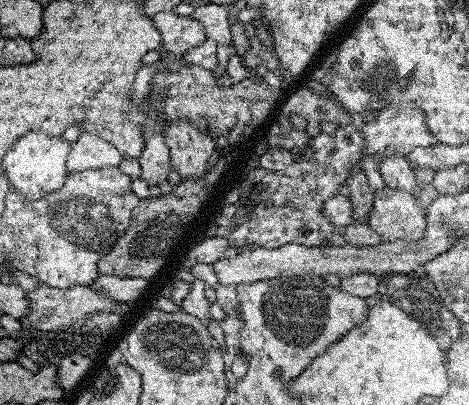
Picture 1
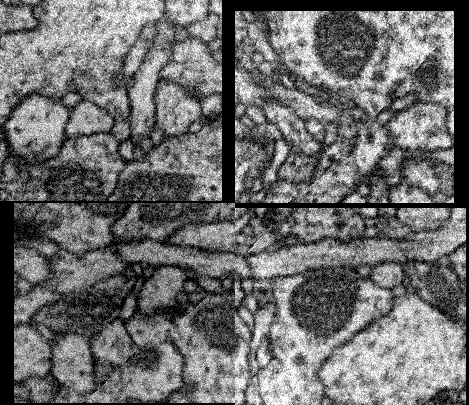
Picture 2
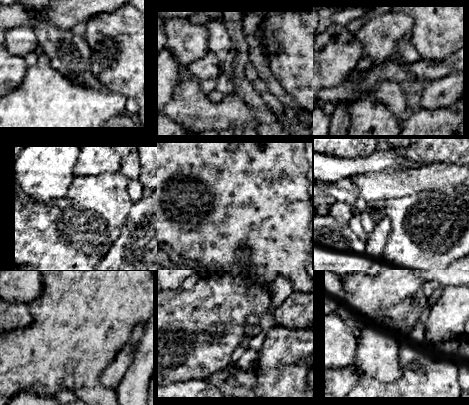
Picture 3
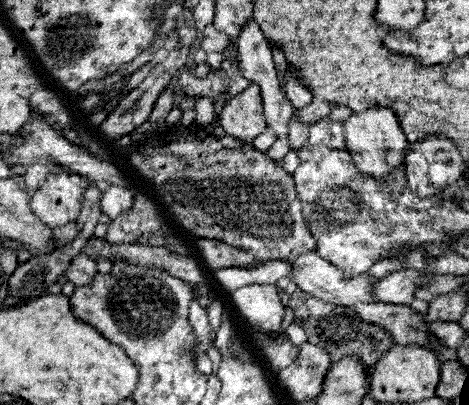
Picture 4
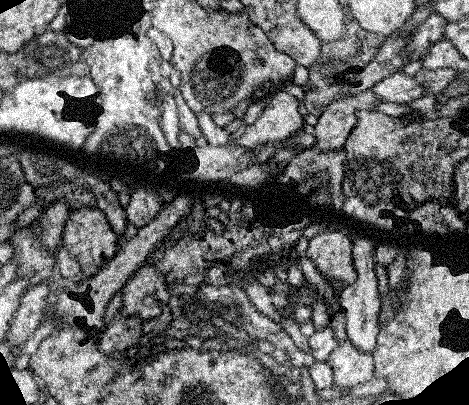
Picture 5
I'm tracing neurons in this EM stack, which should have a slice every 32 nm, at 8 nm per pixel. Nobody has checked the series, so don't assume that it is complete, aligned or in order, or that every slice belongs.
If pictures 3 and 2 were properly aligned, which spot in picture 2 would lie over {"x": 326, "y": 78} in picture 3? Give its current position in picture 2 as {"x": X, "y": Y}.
{"x": 360, "y": 165}

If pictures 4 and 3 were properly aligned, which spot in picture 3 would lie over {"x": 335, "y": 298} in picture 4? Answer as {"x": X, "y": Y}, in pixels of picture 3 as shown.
{"x": 384, "y": 300}

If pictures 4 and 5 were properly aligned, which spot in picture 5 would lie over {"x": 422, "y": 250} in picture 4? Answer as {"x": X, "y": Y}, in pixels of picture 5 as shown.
{"x": 437, "y": 112}

